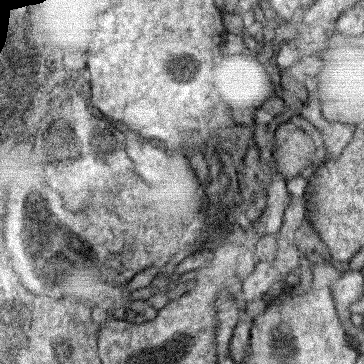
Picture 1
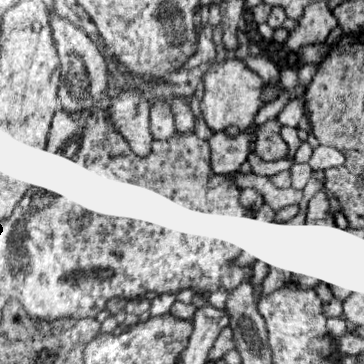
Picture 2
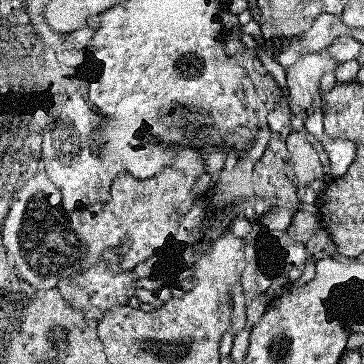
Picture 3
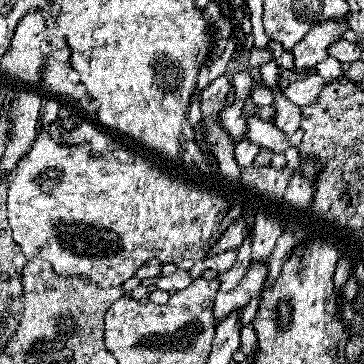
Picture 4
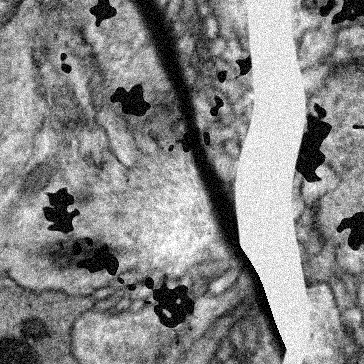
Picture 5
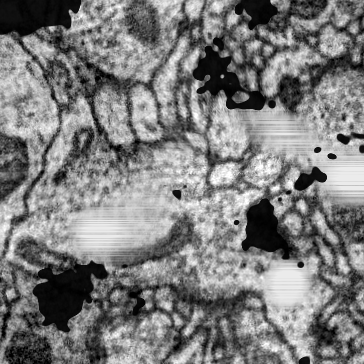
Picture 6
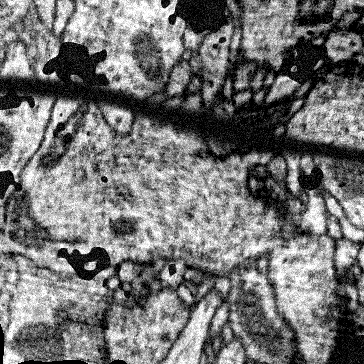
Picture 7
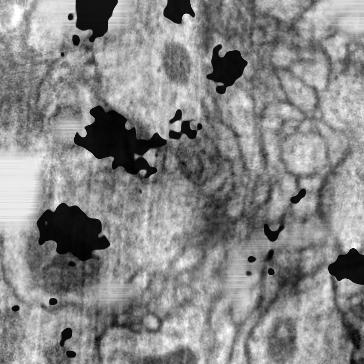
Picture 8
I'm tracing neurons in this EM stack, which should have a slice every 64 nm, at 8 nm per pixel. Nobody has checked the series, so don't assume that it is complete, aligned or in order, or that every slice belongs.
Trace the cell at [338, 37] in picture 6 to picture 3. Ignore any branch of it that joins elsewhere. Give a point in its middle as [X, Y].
[360, 11]

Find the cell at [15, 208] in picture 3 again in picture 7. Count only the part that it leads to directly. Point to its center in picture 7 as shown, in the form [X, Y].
[102, 194]

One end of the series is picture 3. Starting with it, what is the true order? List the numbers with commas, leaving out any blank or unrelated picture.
3, 1, 8, 4, 5, 2, 7, 6

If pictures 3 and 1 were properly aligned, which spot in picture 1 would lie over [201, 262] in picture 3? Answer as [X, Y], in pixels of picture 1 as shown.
[201, 267]

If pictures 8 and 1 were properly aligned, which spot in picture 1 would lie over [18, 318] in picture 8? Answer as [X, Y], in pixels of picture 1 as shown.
[24, 307]

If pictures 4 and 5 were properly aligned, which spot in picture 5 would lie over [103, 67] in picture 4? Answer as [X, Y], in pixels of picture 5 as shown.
[122, 41]

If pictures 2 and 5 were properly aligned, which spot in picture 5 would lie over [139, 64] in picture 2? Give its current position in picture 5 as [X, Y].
[129, 70]

